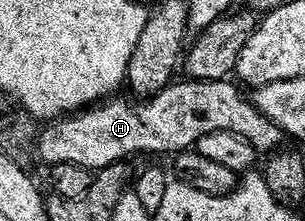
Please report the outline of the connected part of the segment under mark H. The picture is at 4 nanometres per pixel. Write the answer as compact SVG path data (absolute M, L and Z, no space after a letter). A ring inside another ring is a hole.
M182 79L149 100L103 100L77 115L49 122L36 141L36 153L38 151L50 167L75 165L101 171L129 162L129 157L137 153L185 153L193 150L204 135L212 135L212 131L232 131L236 135L244 135L244 139L248 139L248 143L252 143L252 147L262 155L281 150L284 145L282 129L268 115L261 113L253 100L247 94L245 97L234 83L230 79Z

